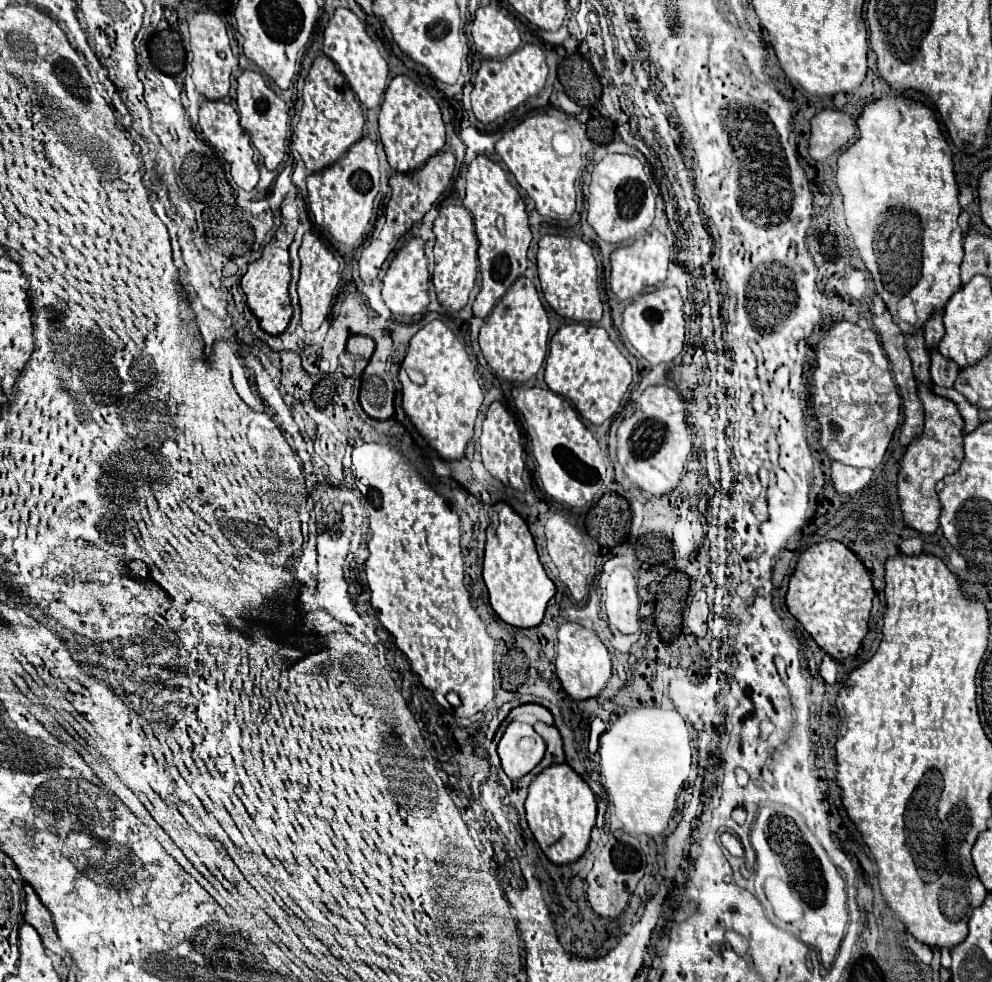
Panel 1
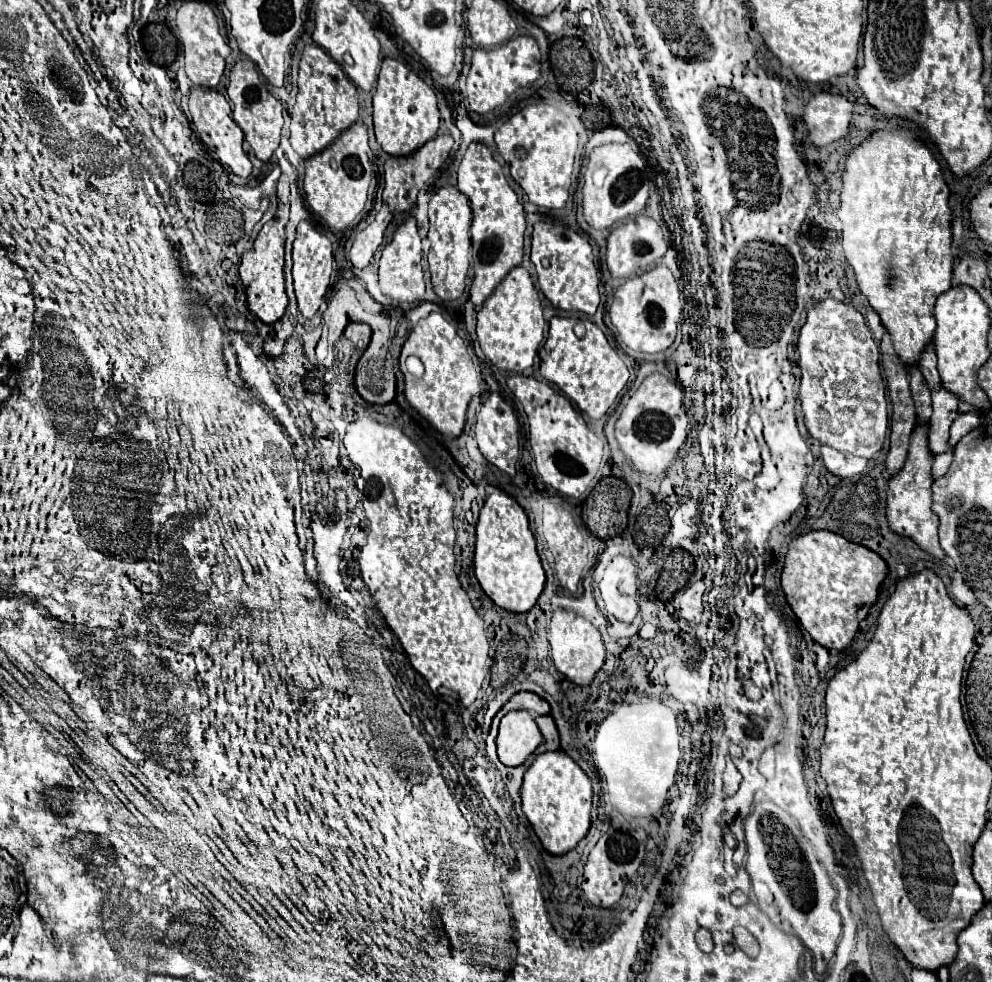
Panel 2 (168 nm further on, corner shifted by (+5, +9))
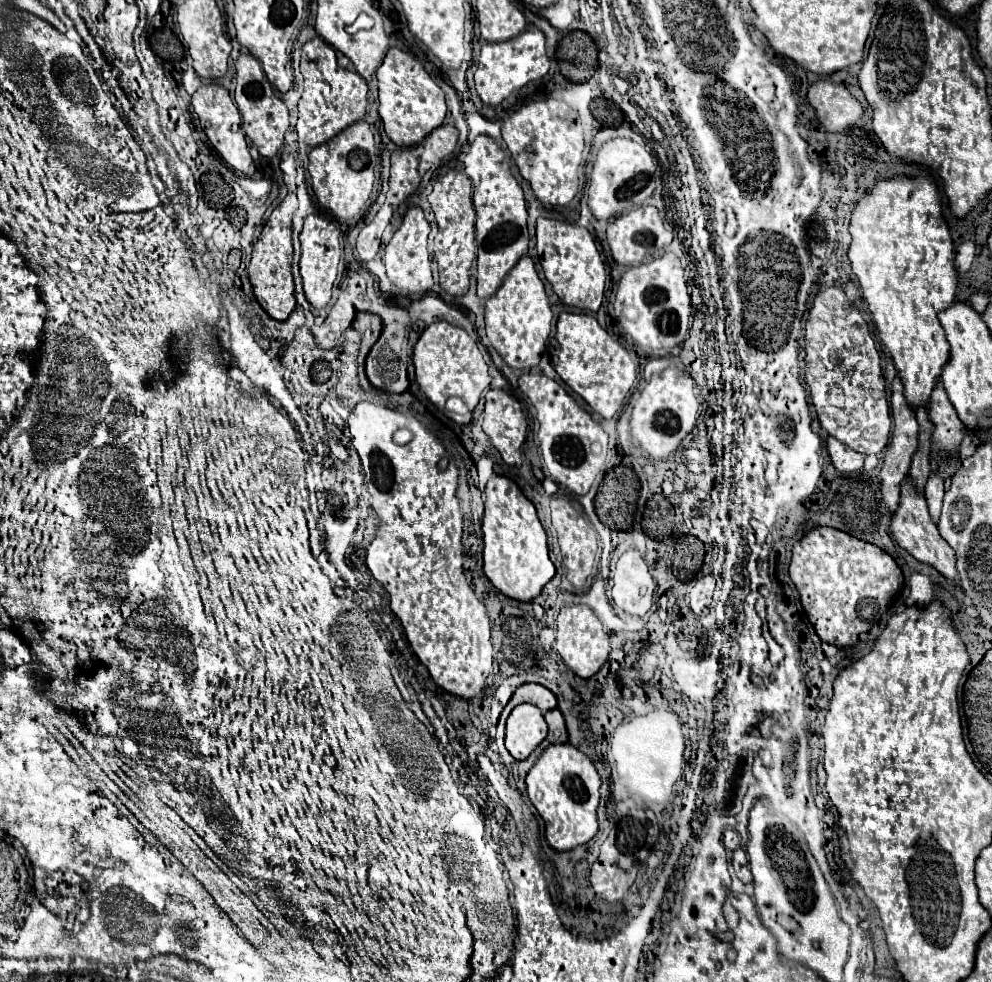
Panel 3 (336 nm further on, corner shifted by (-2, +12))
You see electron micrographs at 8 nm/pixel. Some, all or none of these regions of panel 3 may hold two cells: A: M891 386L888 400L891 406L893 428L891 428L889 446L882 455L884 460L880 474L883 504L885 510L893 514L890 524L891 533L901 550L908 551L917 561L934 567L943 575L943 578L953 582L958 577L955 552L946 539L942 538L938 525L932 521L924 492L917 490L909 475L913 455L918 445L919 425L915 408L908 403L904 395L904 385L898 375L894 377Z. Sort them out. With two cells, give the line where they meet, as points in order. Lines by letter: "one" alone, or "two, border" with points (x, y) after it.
A: two, border (908, 475), (901, 483), (897, 506), (892, 513)

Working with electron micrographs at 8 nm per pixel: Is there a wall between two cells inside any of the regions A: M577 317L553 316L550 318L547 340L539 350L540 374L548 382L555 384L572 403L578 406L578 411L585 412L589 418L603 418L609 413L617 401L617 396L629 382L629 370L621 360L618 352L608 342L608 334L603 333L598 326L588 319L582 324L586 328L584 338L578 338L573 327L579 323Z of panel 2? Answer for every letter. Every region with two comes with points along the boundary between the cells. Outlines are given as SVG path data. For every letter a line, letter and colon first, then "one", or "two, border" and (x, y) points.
A: one

